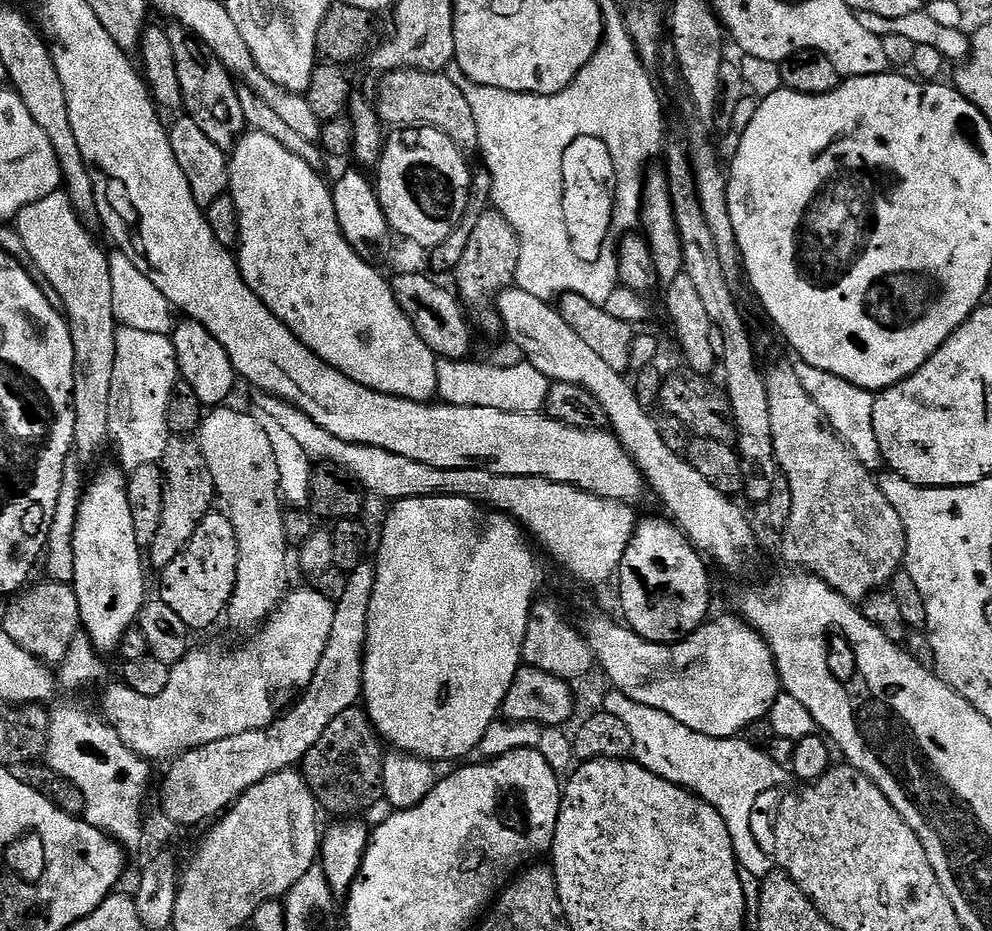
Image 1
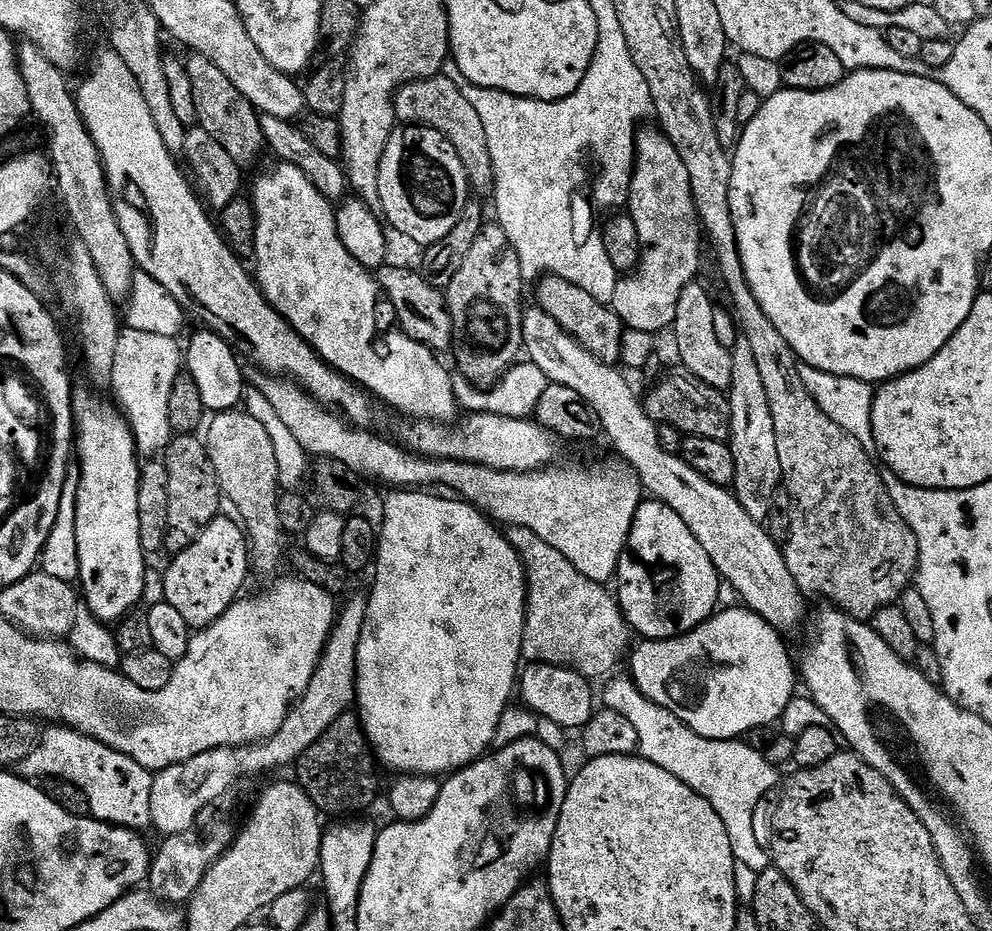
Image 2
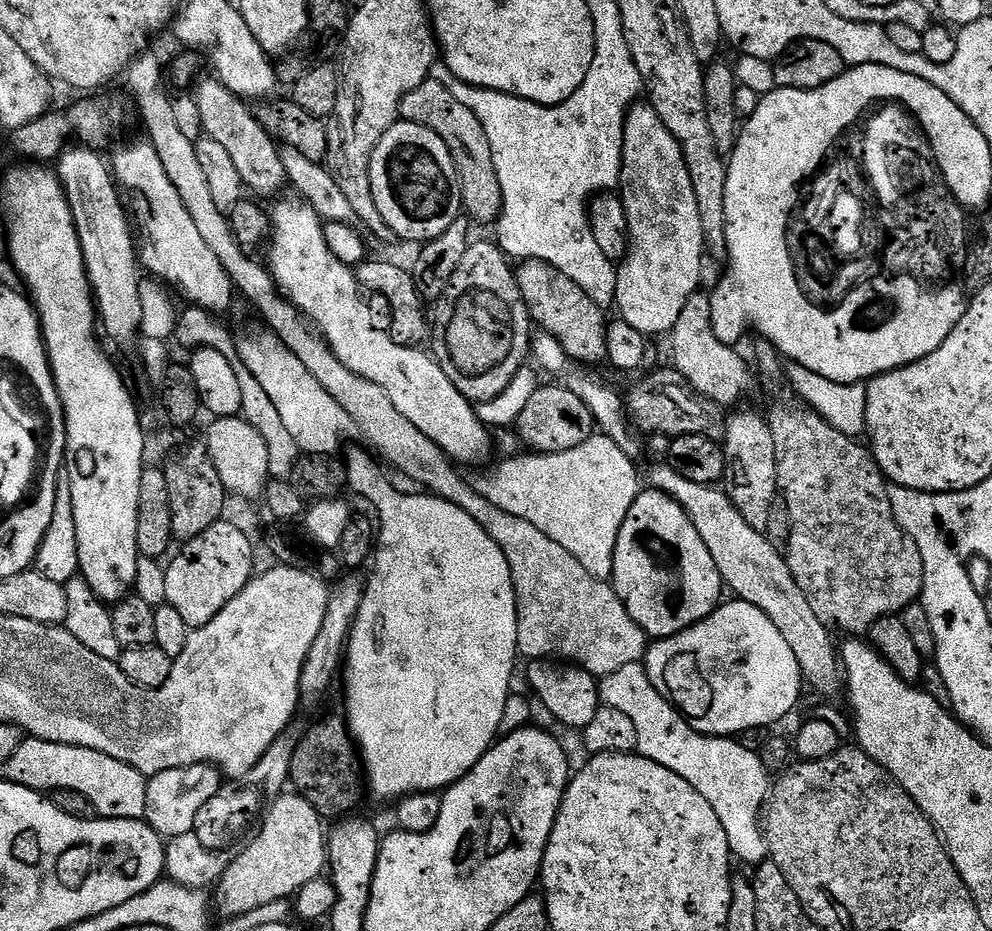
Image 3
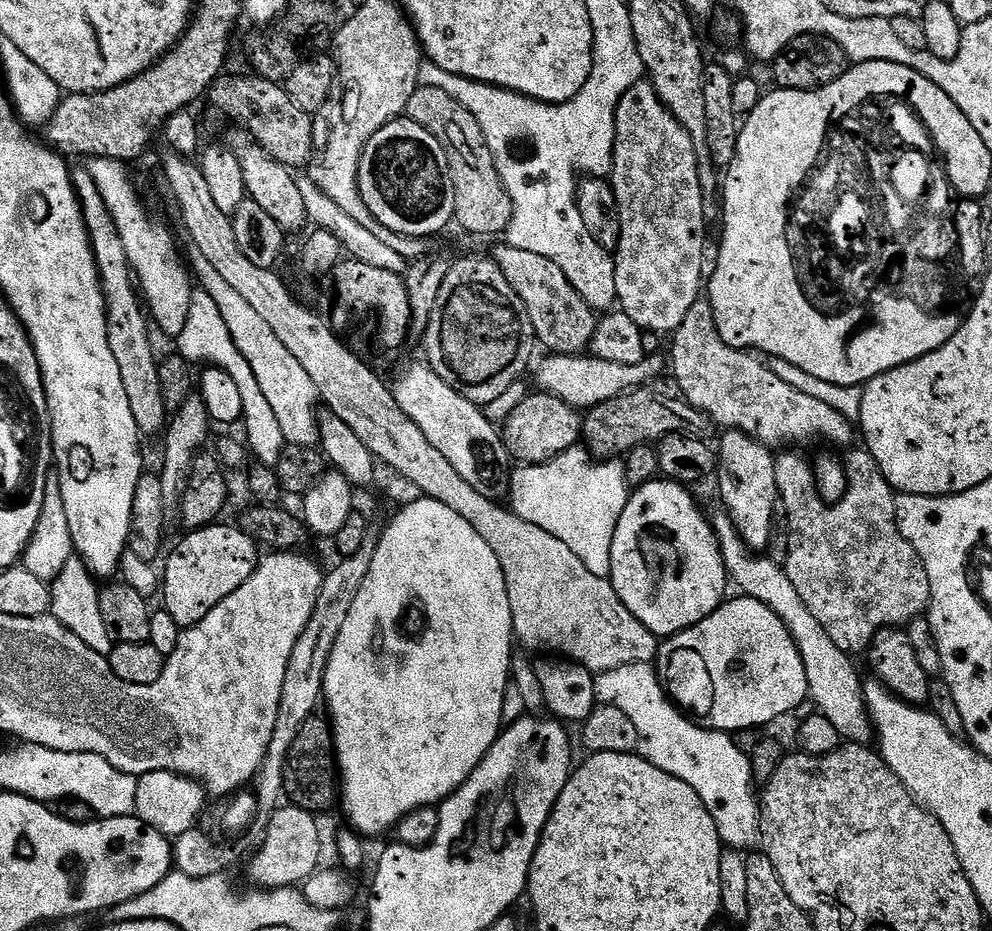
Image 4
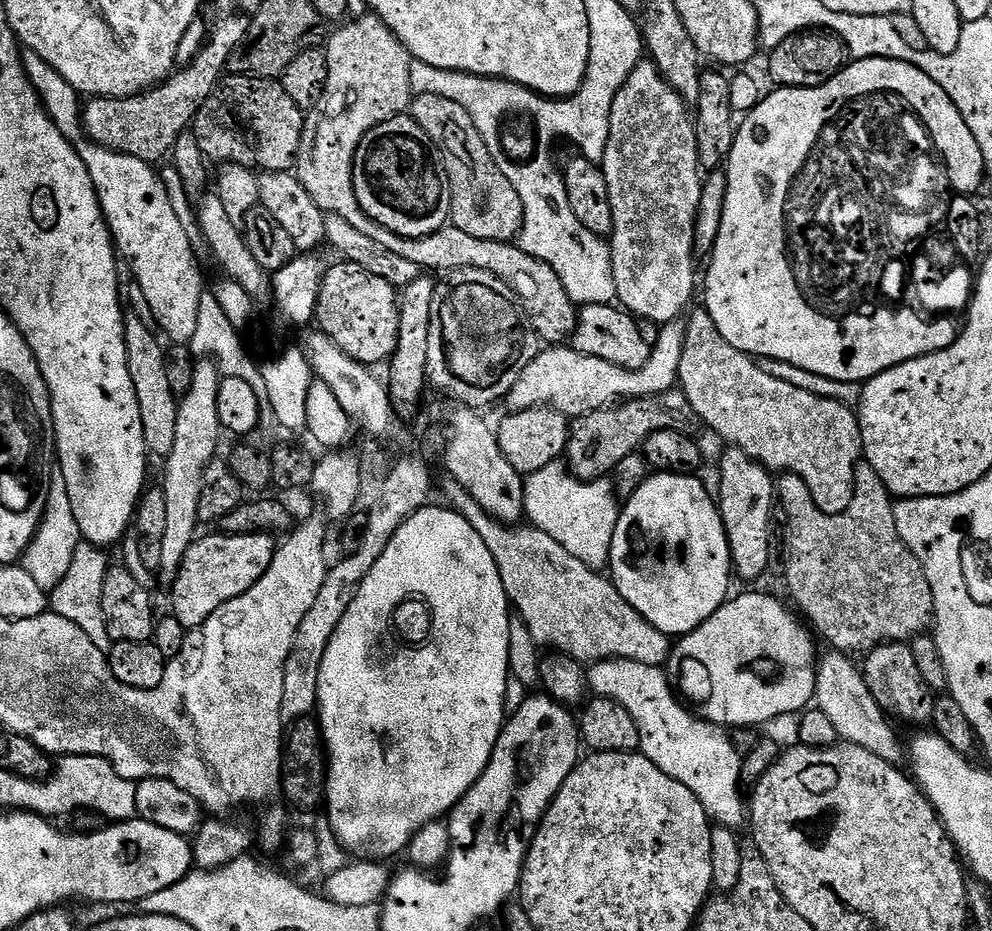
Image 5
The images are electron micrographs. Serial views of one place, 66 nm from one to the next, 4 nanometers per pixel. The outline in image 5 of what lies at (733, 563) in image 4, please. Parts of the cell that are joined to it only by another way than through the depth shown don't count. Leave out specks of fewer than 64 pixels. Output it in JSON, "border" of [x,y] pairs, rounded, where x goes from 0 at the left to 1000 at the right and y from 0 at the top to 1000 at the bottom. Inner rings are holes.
{"border":[[[835,698],[832,705],[830,701],[826,706],[821,752],[841,776],[843,789],[848,796],[884,808],[891,816],[906,817],[906,812],[909,812],[907,795],[903,792],[902,784],[895,779],[897,773],[891,762],[887,759],[881,745],[877,745],[871,731],[871,723],[860,706],[842,698]]]}

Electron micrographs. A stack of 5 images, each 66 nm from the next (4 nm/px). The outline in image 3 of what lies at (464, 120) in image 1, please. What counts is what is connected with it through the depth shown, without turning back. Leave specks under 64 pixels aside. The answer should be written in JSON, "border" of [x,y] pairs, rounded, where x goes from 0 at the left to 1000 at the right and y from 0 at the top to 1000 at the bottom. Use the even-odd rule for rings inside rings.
{"border":[[[432,85],[421,97],[413,97],[403,111],[403,128],[438,140],[450,153],[454,165],[460,175],[464,192],[464,218],[473,236],[481,242],[503,237],[504,228],[508,223],[506,200],[502,195],[502,187],[498,183],[498,170],[494,165],[494,153],[490,148],[490,140],[486,140],[486,131],[479,126],[476,118],[466,114],[450,92],[441,86]]]}

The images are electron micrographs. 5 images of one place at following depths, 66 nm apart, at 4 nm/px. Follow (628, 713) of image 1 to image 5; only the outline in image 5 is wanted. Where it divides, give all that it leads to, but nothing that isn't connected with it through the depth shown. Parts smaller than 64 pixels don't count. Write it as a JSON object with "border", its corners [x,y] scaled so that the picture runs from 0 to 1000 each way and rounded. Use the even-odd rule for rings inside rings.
{"border":[[[620,708],[616,710],[604,710],[593,721],[594,740],[606,751],[622,752],[634,767],[645,785],[644,807],[648,808],[659,823],[663,823],[675,836],[688,840],[702,854],[704,861],[714,872],[715,878],[723,886],[745,890],[745,885],[752,881],[752,859],[746,856],[746,842],[748,843],[748,813],[741,808],[740,801],[735,795],[735,787],[729,781],[717,778],[714,772],[697,769],[691,757],[683,751],[675,727],[668,716],[656,713],[644,713],[638,709]]]}

